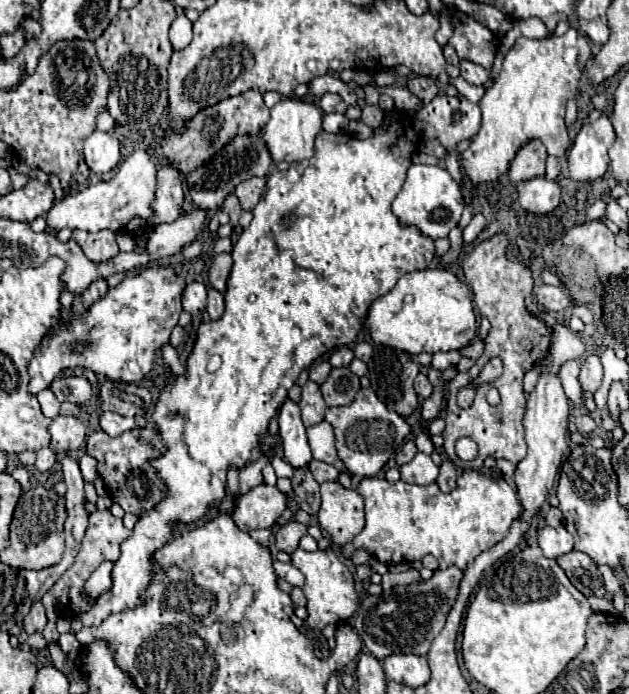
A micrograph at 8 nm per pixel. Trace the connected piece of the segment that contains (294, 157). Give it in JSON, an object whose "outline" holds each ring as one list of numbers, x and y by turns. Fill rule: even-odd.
{"outline":[[286,98,270,108,270,120,264,126,262,138,266,142,266,148,274,164,278,164,280,160,292,164,292,162,306,160,310,158,310,154,314,154,314,138,318,136,320,130,322,130,322,110,316,104]]}

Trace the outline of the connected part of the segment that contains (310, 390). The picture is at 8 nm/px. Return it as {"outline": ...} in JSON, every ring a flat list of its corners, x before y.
{"outline":[[308,380,302,386,302,400,300,400,300,410,302,410,302,422,306,428,318,424,324,420,326,404,320,394,320,386,312,380]]}

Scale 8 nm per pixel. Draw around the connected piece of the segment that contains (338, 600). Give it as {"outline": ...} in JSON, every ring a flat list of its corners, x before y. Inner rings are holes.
{"outline":[[296,550,292,554,292,564,306,576,304,584,304,594,308,598,306,610,308,610,308,620,306,624,310,628,324,628,328,624,342,624,346,622,360,606,360,596,354,588,354,576,346,568,344,562,338,560,334,550,316,550,316,552,306,552,306,550]]}

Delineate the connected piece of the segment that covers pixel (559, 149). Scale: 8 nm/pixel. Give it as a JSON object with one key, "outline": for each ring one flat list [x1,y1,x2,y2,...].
{"outline":[[576,28,560,38,518,38,504,58,502,72,492,88,480,100,482,126,472,138,468,150,462,152,462,168,474,184,494,182,508,172,510,162,526,140,542,140,548,154,564,158,570,138,564,124,566,102,576,94,582,70,590,58,590,40]]}

